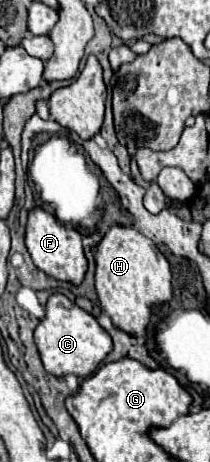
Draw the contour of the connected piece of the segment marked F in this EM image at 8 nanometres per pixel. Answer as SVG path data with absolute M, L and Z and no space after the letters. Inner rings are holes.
M35 207L29 213L27 233L25 233L25 247L27 247L35 267L39 267L45 275L49 275L57 281L69 281L73 285L79 285L85 279L87 257L83 253L79 231L67 229L63 223L59 223L55 219L55 215L43 211L41 207Z

